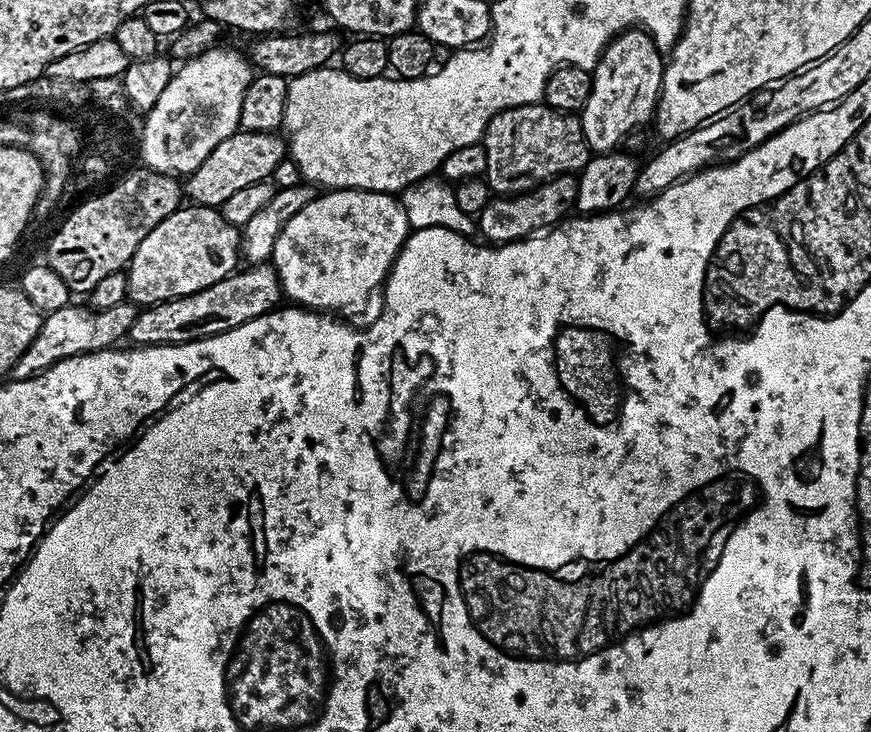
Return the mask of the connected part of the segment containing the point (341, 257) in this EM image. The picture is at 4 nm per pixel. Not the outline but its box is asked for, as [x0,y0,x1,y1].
[271,188,410,318]

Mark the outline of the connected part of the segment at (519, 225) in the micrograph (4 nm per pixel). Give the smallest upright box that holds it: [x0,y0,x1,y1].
[478,176,578,245]

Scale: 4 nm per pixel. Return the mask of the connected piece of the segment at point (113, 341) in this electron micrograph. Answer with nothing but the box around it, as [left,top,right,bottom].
[11,302,137,380]

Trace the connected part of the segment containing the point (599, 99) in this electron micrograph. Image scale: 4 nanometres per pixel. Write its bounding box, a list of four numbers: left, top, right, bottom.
[578,26,665,153]

